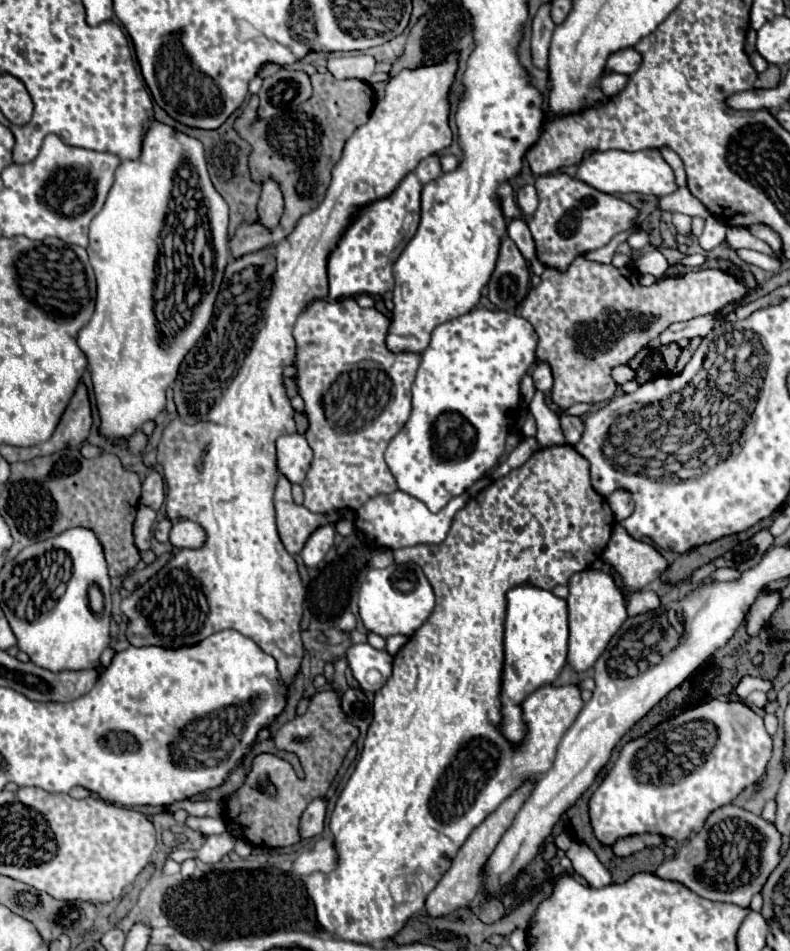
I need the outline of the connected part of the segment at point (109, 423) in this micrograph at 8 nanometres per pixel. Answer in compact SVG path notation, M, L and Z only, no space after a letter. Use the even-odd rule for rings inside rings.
M154 121L144 137L140 159L122 161L116 169L116 179L108 199L90 223L90 245L86 251L96 275L96 311L90 323L78 333L78 345L88 357L90 373L94 371L92 383L102 419L102 435L122 439L134 435L144 421L156 419L164 409L166 387L174 383L184 355L200 339L212 317L214 299L230 257L228 205L210 181L200 141ZM180 165L191 165L198 176L198 186L206 205L206 219L209 219L206 223L211 227L211 231L206 229L204 239L208 245L211 243L212 249L216 249L216 261L212 277L196 279L200 295L196 305L190 307L192 317L188 327L178 331L172 343L164 343L157 325L160 321L157 321L156 293L153 293L156 289L155 268L162 243L160 231L172 199L174 173Z

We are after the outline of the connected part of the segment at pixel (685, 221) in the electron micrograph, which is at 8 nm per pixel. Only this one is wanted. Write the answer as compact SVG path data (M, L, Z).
M672 213L672 223L678 229L678 233L690 237L690 217L684 213Z

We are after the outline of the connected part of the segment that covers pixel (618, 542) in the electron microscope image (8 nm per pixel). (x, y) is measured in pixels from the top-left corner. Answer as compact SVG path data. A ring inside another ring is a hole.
M618 525L612 531L602 559L622 577L622 593L626 601L632 593L646 587L668 569L666 559L650 543L628 537Z

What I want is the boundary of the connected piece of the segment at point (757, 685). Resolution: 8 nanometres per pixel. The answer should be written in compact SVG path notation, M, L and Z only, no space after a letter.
M744 677L740 681L740 685L734 689L734 695L738 695L740 699L746 699L746 695L752 693L752 691L756 691L756 689L768 693L772 689L772 683L766 681L766 679L760 679L760 677Z

